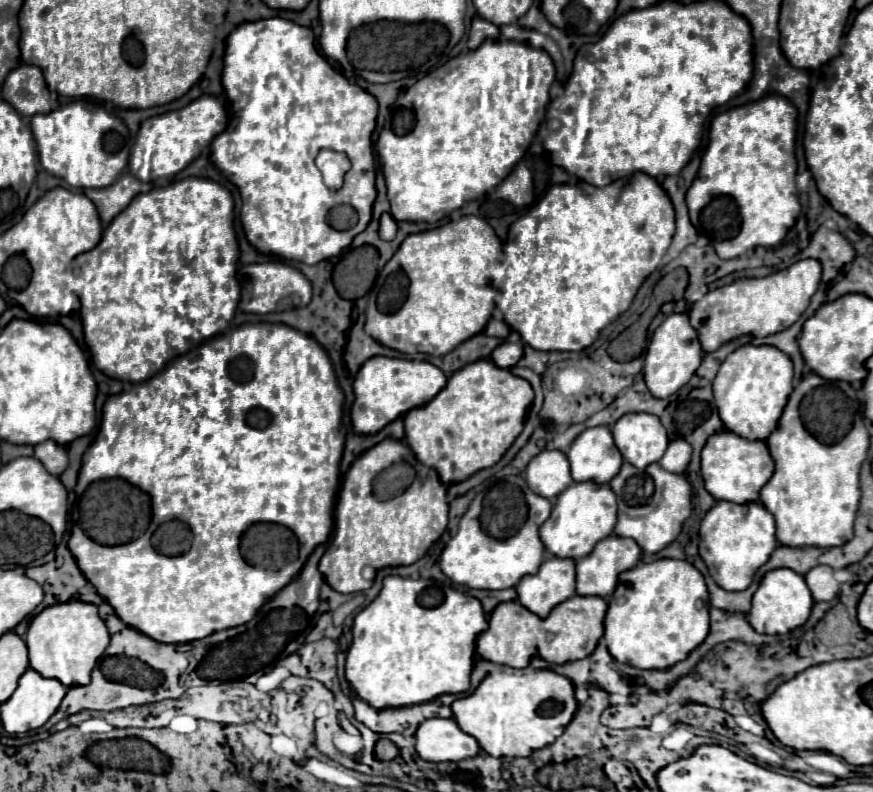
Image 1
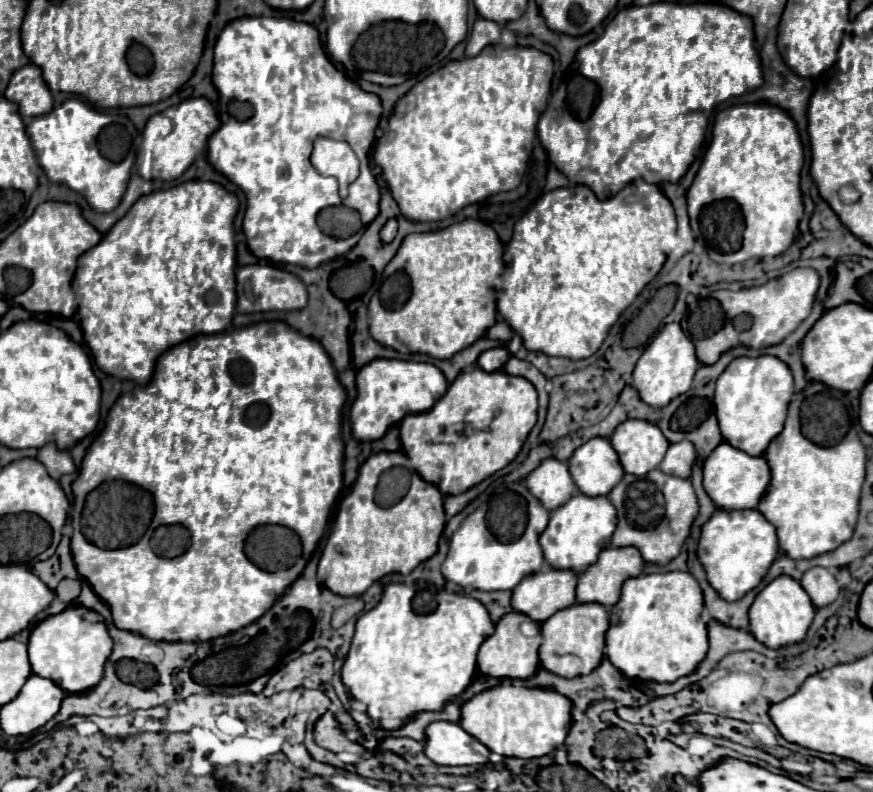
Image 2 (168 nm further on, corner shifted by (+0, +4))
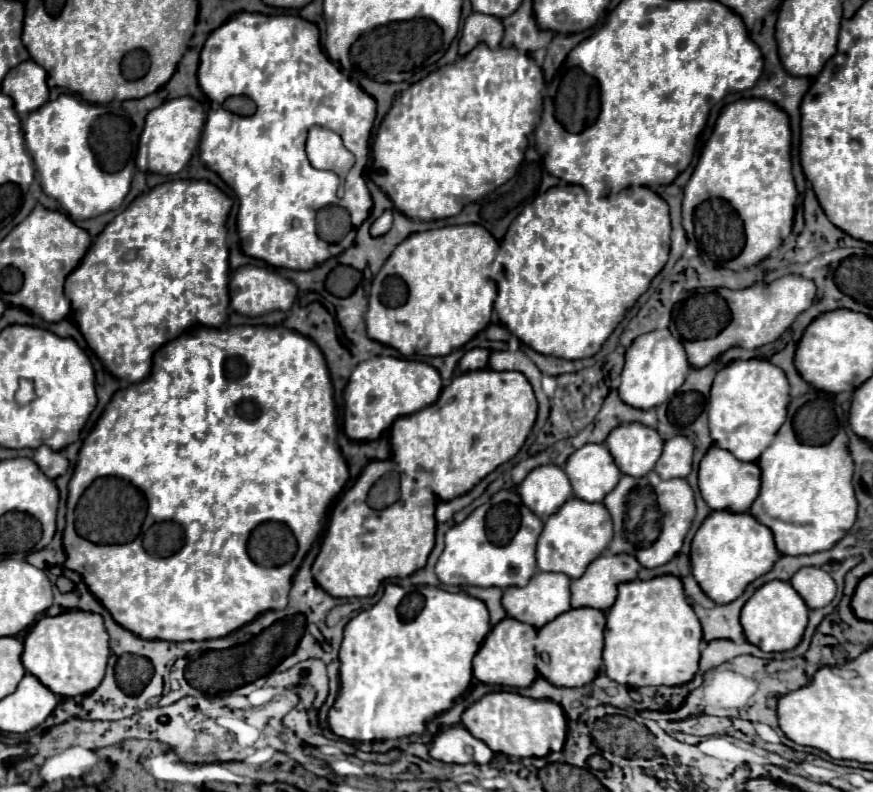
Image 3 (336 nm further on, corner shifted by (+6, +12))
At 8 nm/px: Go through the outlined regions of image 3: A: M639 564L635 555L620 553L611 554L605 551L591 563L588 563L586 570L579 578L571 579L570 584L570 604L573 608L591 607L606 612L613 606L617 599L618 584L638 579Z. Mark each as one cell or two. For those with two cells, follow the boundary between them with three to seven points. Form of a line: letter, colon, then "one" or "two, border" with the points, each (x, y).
A: one

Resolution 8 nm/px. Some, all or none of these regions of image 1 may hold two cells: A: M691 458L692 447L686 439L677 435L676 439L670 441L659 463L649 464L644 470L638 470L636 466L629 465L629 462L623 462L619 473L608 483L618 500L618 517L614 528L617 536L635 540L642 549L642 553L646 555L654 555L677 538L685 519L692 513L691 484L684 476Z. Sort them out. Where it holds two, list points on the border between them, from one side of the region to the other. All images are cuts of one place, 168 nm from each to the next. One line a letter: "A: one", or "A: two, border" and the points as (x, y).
A: two, border (657, 463), (669, 471), (683, 475)

